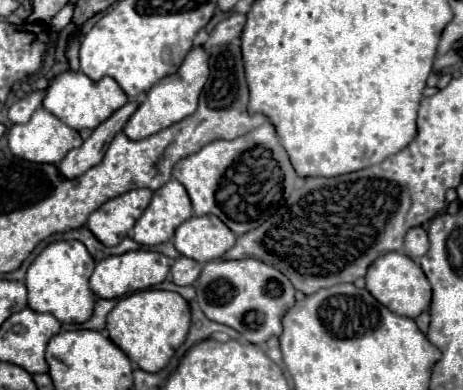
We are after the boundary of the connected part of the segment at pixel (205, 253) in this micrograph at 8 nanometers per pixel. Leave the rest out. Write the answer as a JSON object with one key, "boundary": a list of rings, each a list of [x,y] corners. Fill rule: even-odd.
{"boundary":[[[215,215],[191,217],[177,227],[173,245],[181,255],[207,263],[219,259],[235,245],[235,233]]]}

